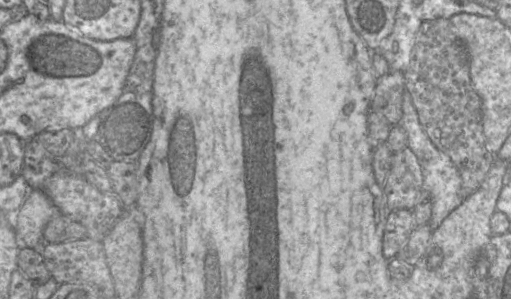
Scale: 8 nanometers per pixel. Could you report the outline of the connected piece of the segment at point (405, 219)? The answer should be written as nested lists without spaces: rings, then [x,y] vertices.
[[[412,210],[389,211],[382,235],[382,253],[387,261],[398,255],[414,229],[415,220]]]

